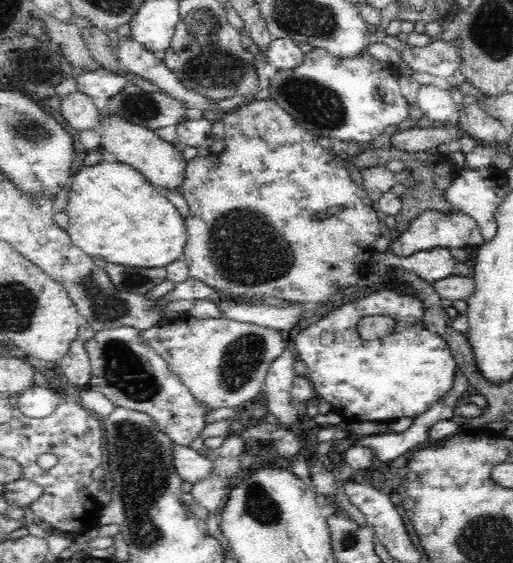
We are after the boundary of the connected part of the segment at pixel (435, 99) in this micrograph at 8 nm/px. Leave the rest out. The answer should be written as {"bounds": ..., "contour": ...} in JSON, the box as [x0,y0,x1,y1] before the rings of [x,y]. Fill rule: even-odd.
{"bounds":[417,82,457,122],"contour":[[[439,82],[422,86],[417,96],[417,104],[423,117],[440,122],[455,119],[457,110],[450,94],[451,91]]]}

